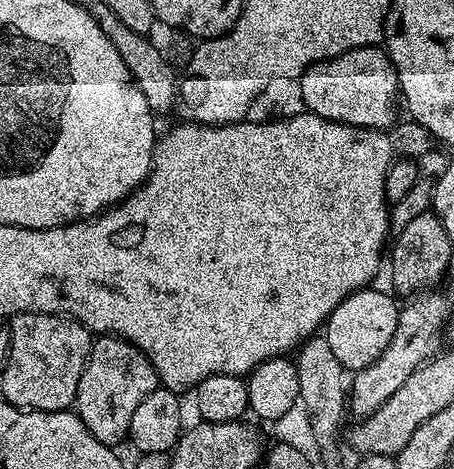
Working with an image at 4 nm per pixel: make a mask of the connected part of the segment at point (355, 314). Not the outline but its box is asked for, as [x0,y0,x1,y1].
[325,288,400,372]

